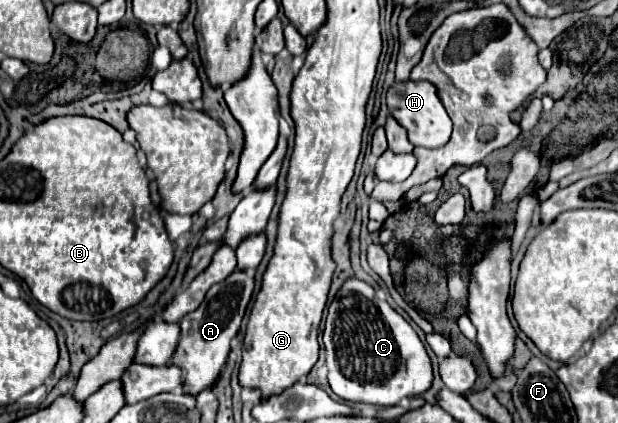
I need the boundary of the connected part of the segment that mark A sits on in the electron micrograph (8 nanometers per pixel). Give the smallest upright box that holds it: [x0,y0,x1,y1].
[172,270,256,394]

